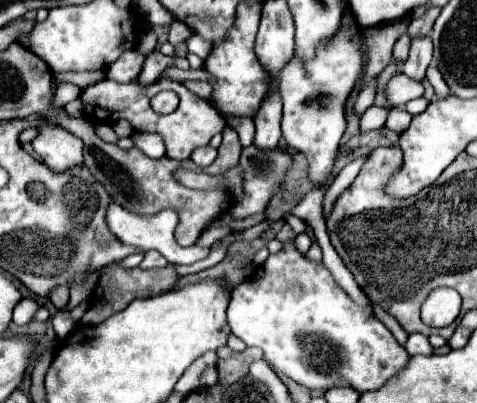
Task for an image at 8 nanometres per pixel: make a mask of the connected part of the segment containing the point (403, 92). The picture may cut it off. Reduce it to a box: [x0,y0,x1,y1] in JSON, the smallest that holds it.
[387,74,425,106]

